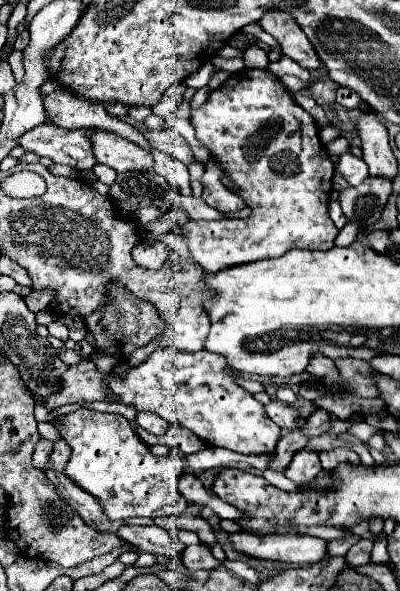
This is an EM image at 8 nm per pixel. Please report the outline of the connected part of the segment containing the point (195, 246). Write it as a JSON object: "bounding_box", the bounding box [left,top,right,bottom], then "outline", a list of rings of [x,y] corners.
{"bounding_box":[183,68,339,272],"outline":[[[243,68],[241,72],[231,74],[229,80],[223,82],[223,86],[209,94],[207,102],[199,110],[191,112],[191,122],[197,130],[197,138],[223,164],[227,174],[239,186],[239,196],[247,202],[247,206],[251,206],[251,214],[243,220],[223,220],[219,224],[191,220],[187,226],[183,226],[187,248],[193,254],[195,262],[199,262],[207,272],[217,272],[235,264],[279,258],[291,248],[333,248],[333,240],[339,234],[337,226],[327,214],[329,194],[333,188],[331,178],[335,174],[333,162],[321,144],[315,120],[291,98],[289,90],[281,86],[281,80],[275,74],[271,74],[269,70],[251,68]]]}

